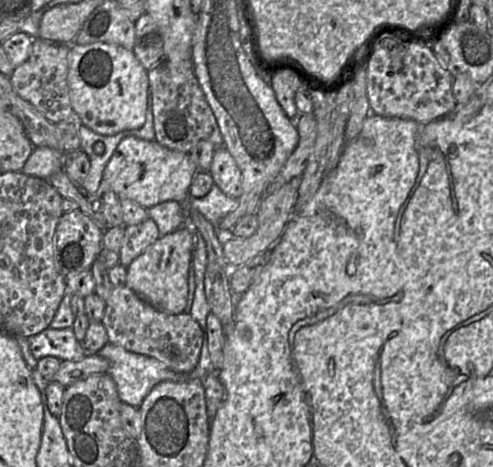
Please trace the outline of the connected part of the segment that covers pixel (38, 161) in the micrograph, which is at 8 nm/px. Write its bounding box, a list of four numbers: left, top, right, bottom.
[21,147,64,180]

